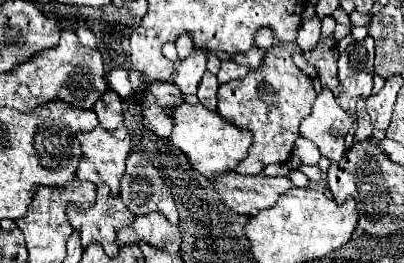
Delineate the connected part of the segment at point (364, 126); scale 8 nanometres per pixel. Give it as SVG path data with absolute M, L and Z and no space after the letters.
M362 99L358 101L358 113L356 113L356 117L358 117L358 129L356 129L354 139L356 141L370 139L372 137L372 123L370 123L370 117L368 117L368 113L364 109L364 101Z

